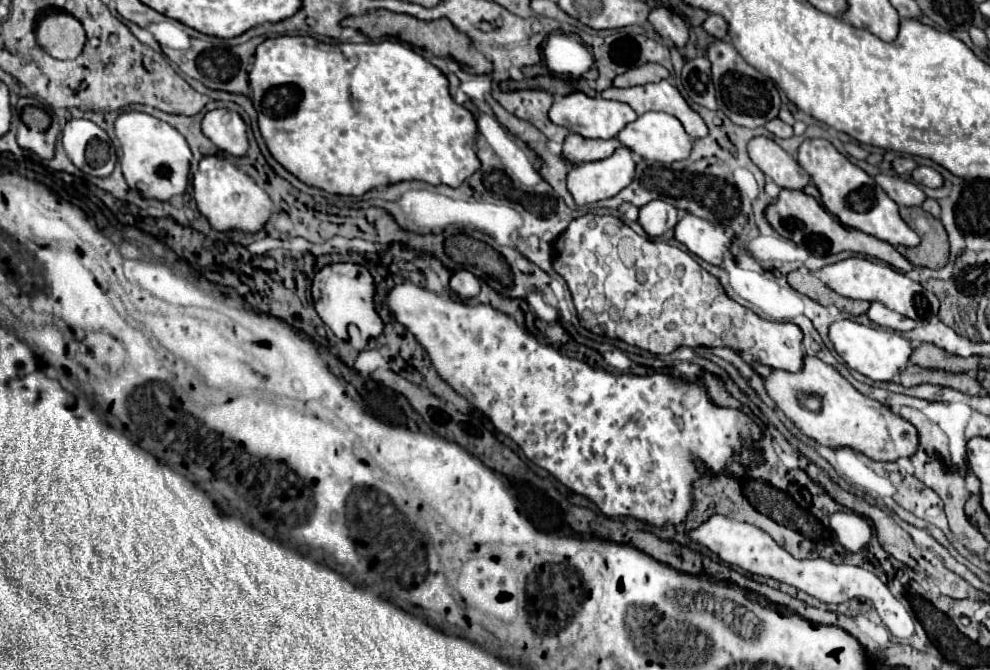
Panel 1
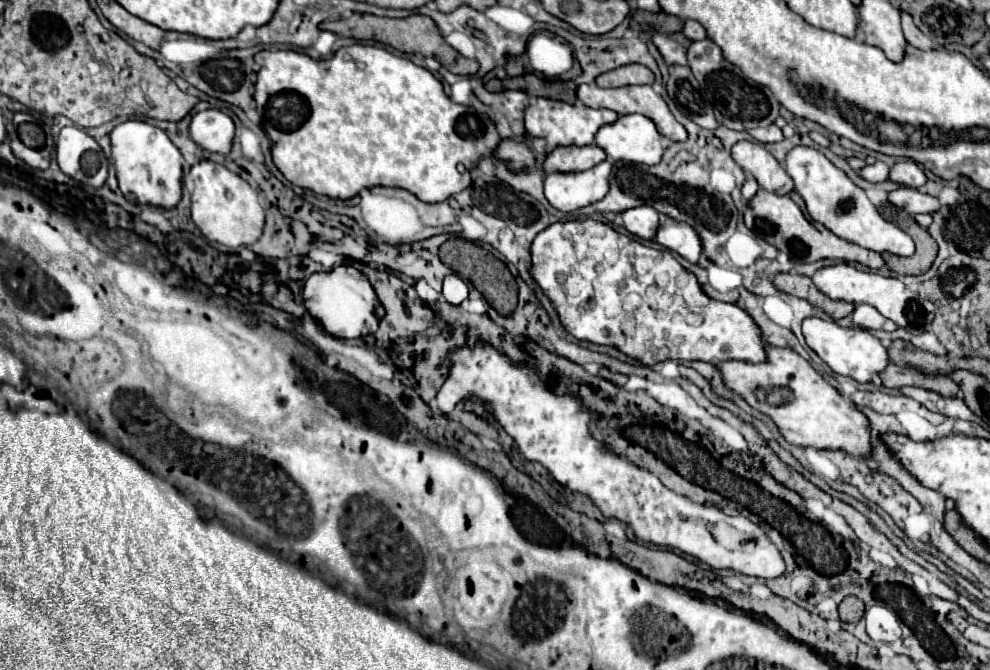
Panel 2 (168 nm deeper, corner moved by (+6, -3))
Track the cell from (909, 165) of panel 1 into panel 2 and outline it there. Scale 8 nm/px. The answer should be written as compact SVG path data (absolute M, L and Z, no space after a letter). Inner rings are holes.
M877 161L875 165L867 165L865 169L861 169L861 171L857 171L861 177L865 177L867 181L873 181L873 183L877 183L877 181L885 181L887 177L889 177L889 165L887 163L883 163L883 161Z

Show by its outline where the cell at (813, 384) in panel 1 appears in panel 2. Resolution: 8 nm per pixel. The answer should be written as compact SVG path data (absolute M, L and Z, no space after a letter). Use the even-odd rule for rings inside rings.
M767 347L767 351L769 359L757 365L745 361L717 363L727 387L737 391L751 407L771 417L789 443L813 449L841 449L853 457L869 459L871 423L853 401L845 399L793 349Z

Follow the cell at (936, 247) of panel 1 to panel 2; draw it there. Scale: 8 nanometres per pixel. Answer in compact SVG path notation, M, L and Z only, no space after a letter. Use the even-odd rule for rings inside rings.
M895 209L895 215L891 215L889 219L895 225L899 225L915 241L917 251L915 251L915 255L905 257L905 259L885 259L887 267L895 273L901 273L901 275L921 275L921 273L925 273L937 257L939 247L937 247L935 239L909 213L905 213L901 209Z

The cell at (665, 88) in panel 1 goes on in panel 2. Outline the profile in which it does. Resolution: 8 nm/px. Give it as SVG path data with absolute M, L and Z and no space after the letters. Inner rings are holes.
M595 83L591 85L579 85L577 89L577 97L587 105L587 107L605 107L611 111L617 111L619 115L629 115L629 113L641 113L645 117L649 117L657 129L669 137L671 141L687 141L687 129L671 115L667 103L663 101L663 97L659 93L653 91L651 85L629 85L629 87L619 87L619 89L601 89Z

